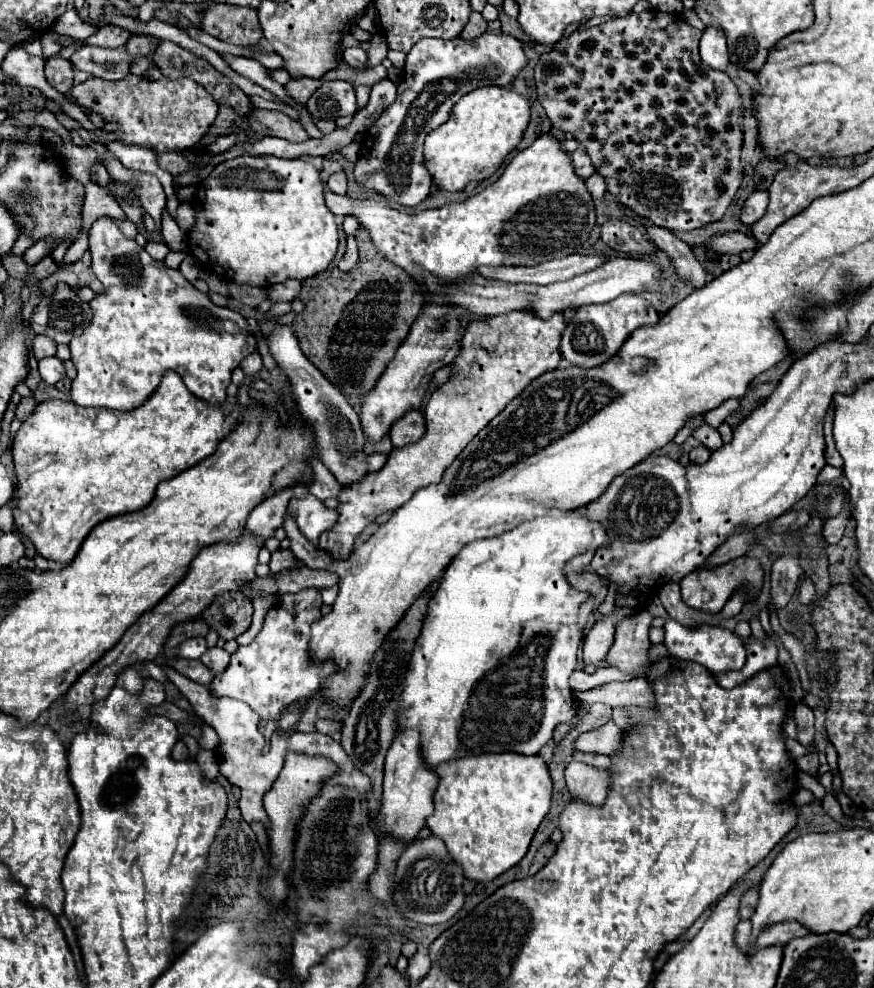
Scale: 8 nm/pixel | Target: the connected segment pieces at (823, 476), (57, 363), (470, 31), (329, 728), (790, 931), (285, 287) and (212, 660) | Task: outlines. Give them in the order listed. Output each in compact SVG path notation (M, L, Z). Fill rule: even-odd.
M826 464L817 477L817 484L829 483L843 474L842 469Z
M56 356L40 360L38 366L40 366L40 376L42 376L42 380L48 382L48 384L56 384L56 382L60 382L60 380L66 378L64 362L62 362L60 358L56 358Z
M472 12L472 14L470 14L470 20L468 20L468 24L464 26L464 30L462 30L460 36L462 36L464 40L476 38L476 36L480 36L480 34L486 32L486 26L488 26L488 22L486 22L478 12Z
M318 719L315 723L315 728L322 734L333 734L340 732L343 724L341 722L335 722L330 719Z
M782 922L782 924L774 924L766 930L762 930L762 934L756 940L756 948L766 948L766 946L784 946L786 942L806 936L810 934L802 924L798 922Z
M286 280L282 284L274 284L268 288L268 300L270 302L292 302L302 290L302 284L298 280Z
M210 648L206 654L202 654L200 660L212 674L220 674L228 668L230 654L224 648Z

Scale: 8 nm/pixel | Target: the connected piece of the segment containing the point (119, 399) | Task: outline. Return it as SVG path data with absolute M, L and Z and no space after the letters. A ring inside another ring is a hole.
M108 216L96 220L90 228L90 252L92 270L96 278L104 284L106 292L98 294L92 306L92 324L82 336L70 342L72 362L78 370L72 382L70 396L78 406L114 408L128 412L138 408L146 398L158 388L162 376L172 370L180 374L186 388L196 394L196 398L218 406L226 400L226 386L230 384L230 374L240 362L256 350L256 338L246 322L246 318L228 308L214 306L210 298L198 292L178 270L168 268L164 262L150 258L150 254L136 244L136 240L124 238L116 222Z

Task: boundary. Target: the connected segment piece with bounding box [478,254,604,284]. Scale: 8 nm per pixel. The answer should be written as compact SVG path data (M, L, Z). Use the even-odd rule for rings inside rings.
M570 254L566 258L542 262L538 266L498 266L498 268L482 268L478 270L480 276L484 278L498 278L502 282L528 282L528 284L552 284L560 280L570 280L578 274L590 272L598 268L604 262L604 256L592 254Z

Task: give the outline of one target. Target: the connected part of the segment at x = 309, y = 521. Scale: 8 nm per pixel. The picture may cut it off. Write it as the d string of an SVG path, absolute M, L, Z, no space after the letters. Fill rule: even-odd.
M304 488L294 490L294 496L292 496L286 512L296 520L300 532L312 544L316 544L320 534L326 532L338 518L338 514L334 510L326 508L318 498L314 498Z

